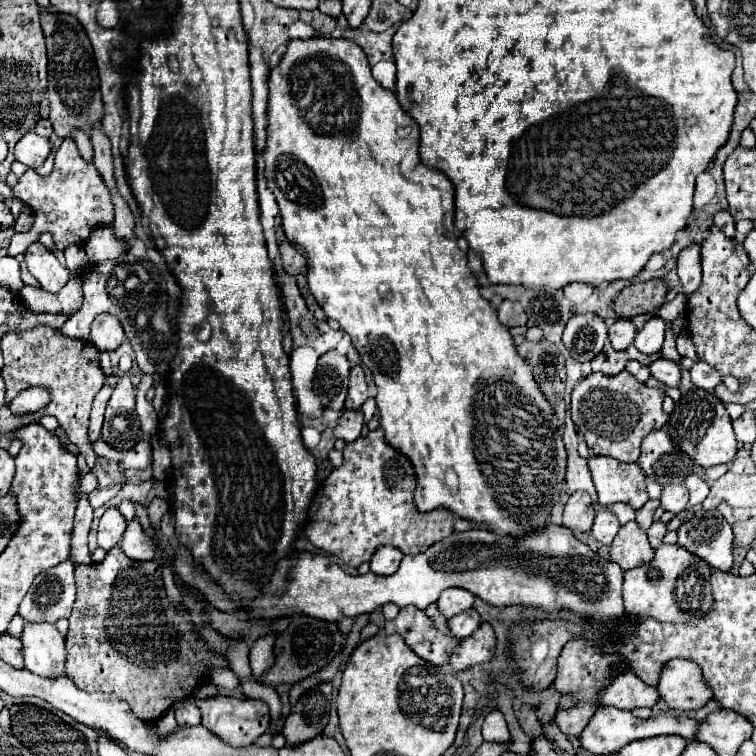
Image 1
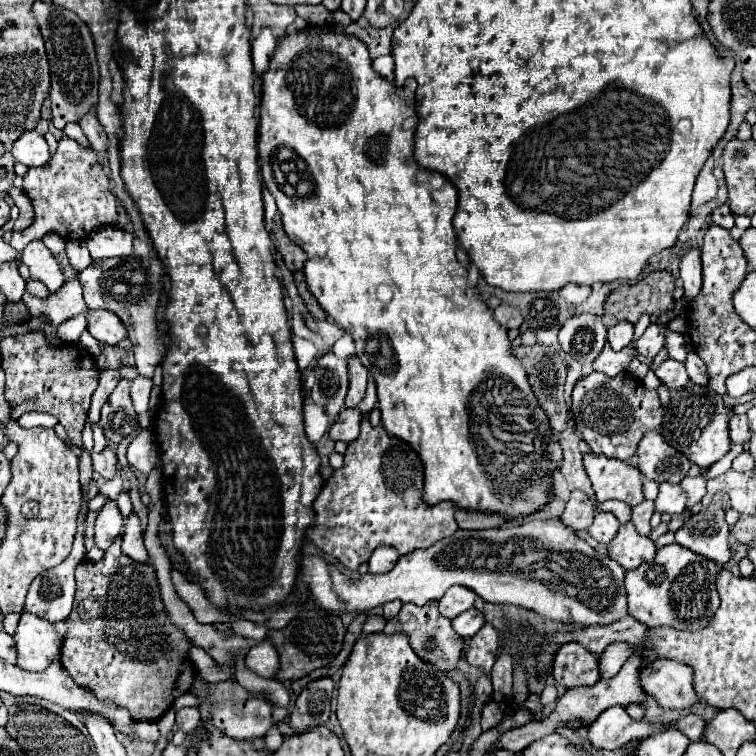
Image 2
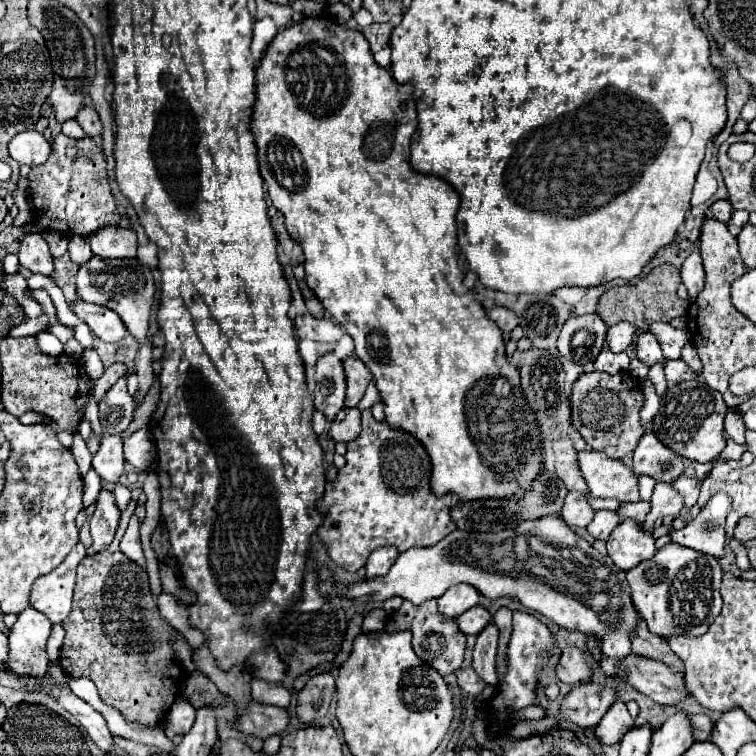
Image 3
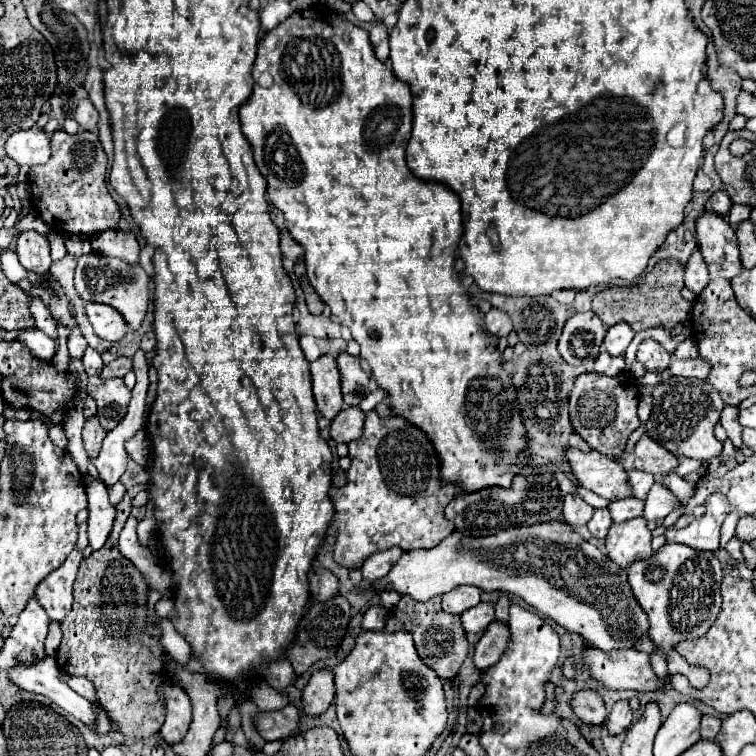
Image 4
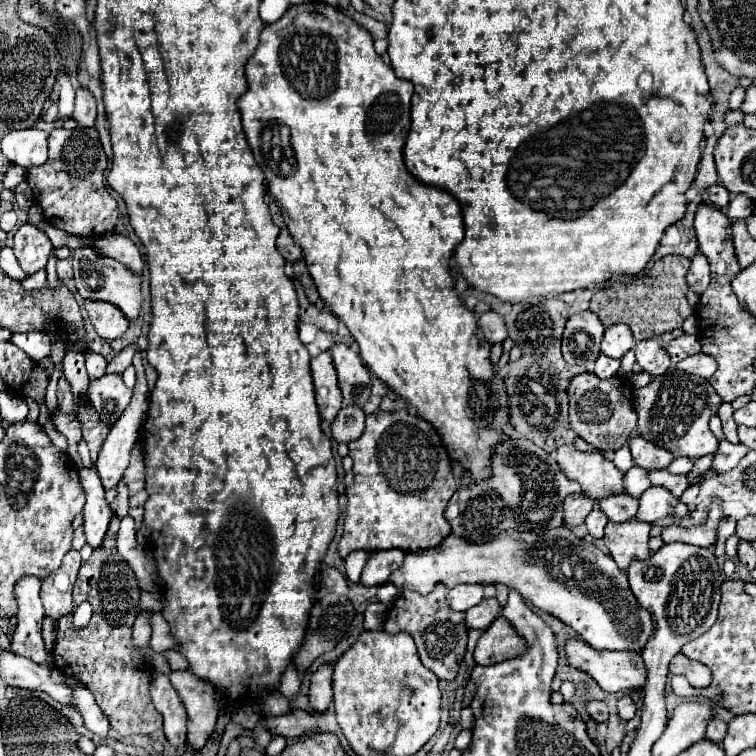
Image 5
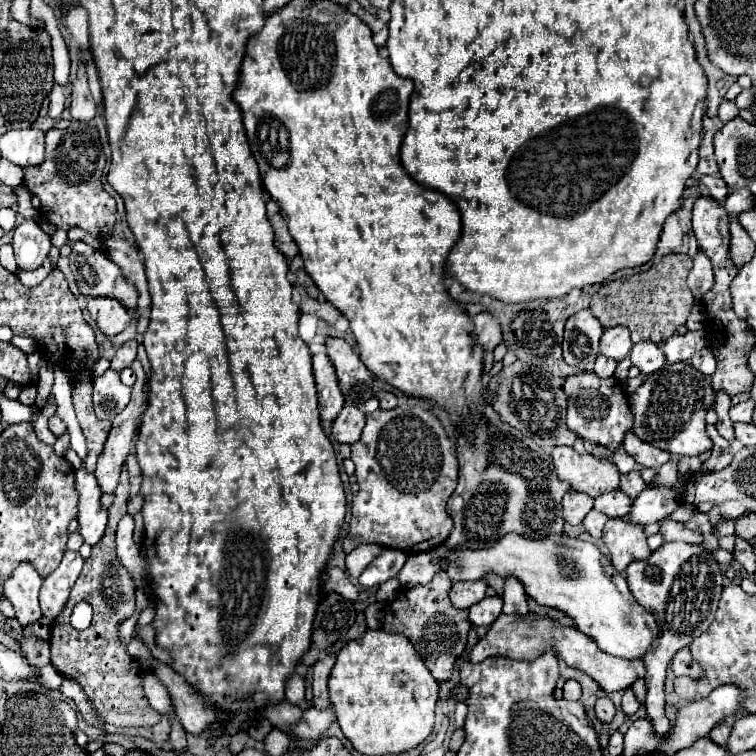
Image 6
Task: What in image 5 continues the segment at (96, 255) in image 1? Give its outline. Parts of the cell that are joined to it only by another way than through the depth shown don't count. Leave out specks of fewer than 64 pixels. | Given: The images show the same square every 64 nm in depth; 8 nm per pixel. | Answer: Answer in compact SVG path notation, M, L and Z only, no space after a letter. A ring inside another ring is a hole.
M108 232L104 236L98 236L94 238L92 246L96 248L96 252L100 252L102 256L110 256L118 262L122 262L124 266L128 266L132 272L136 272L138 276L142 276L142 270L144 270L144 260L142 260L142 254L138 250L138 246L128 238L128 236L122 236L122 234L116 234L116 232Z

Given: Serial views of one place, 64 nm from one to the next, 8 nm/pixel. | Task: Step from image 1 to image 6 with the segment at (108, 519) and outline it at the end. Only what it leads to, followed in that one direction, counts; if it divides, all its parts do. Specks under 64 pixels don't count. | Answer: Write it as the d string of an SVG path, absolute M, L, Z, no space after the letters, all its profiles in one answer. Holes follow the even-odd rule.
M84 466L76 470L76 488L80 492L80 506L78 506L80 532L84 542L94 546L100 542L108 524L108 512L100 504L102 490L98 486L96 476L88 472Z

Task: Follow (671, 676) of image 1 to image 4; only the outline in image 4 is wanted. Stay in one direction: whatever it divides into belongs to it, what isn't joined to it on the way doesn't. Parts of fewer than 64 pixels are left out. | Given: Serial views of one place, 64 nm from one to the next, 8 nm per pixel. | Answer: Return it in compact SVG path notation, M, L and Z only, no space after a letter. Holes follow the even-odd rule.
M586 648L584 660L594 678L612 690L662 692L668 686L668 678L658 678L654 674L650 656L634 648L612 652Z

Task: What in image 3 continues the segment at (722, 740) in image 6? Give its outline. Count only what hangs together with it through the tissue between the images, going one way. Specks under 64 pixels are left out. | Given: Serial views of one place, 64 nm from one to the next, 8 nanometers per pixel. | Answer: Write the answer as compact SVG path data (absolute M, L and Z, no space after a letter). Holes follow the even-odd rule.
M696 714L690 718L692 720L692 732L696 740L708 740L712 732L712 720L706 714Z

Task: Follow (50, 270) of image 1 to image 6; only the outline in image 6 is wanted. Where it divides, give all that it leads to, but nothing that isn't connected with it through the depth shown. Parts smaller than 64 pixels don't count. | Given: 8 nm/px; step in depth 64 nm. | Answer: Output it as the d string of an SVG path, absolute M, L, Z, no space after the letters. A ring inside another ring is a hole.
M26 220L14 228L12 246L16 262L22 270L40 268L52 248L50 236L34 220Z

